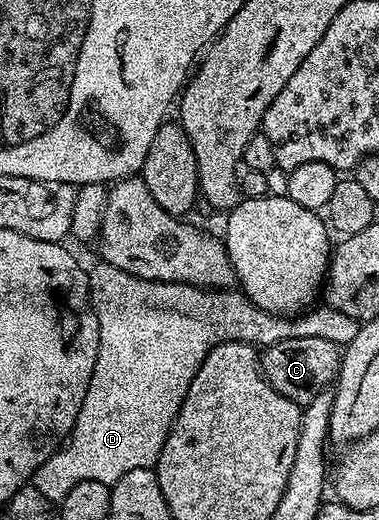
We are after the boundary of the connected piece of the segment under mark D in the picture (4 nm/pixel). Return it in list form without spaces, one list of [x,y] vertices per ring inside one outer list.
[[[101,260],[95,262],[94,267],[89,267],[88,277],[90,279],[90,308],[94,311],[94,319],[100,332],[100,344],[98,345],[98,355],[92,372],[92,380],[88,384],[88,392],[84,392],[84,404],[80,404],[80,412],[76,416],[76,424],[71,428],[70,436],[66,439],[64,448],[59,448],[51,458],[44,460],[44,464],[40,464],[40,468],[36,468],[32,479],[36,492],[40,492],[40,496],[44,496],[47,503],[50,504],[62,503],[64,496],[68,496],[68,492],[72,492],[72,488],[76,488],[76,484],[80,484],[80,480],[100,480],[100,484],[112,488],[120,480],[120,476],[128,476],[128,472],[136,472],[136,468],[148,470],[157,467],[158,457],[164,448],[166,437],[170,435],[172,424],[188,396],[190,382],[196,376],[198,369],[204,364],[208,352],[212,352],[212,348],[216,348],[222,342],[249,342],[255,348],[265,348],[272,344],[280,344],[280,340],[288,340],[289,338],[320,336],[320,340],[332,340],[332,344],[344,348],[356,337],[356,332],[360,325],[358,319],[350,318],[344,312],[325,304],[315,305],[303,313],[293,315],[293,317],[284,314],[273,314],[264,308],[260,308],[251,298],[246,297],[245,294],[234,288],[228,290],[205,290],[203,286],[193,286],[183,282],[147,282],[143,278],[132,276],[120,268],[109,266],[107,262]]]

